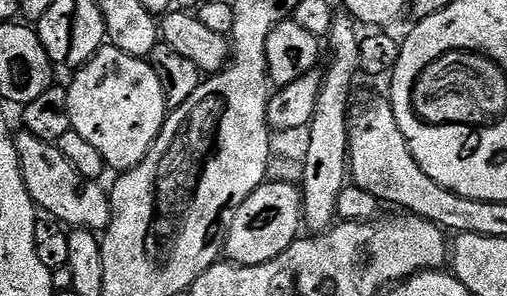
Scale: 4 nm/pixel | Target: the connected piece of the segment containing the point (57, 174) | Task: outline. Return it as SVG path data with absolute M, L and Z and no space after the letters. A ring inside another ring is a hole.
M21 130L16 133L17 157L23 174L23 182L34 204L42 213L73 230L88 230L104 233L113 217L113 202L108 191L100 188L97 180L87 180L63 158L56 143L35 138L35 134Z

